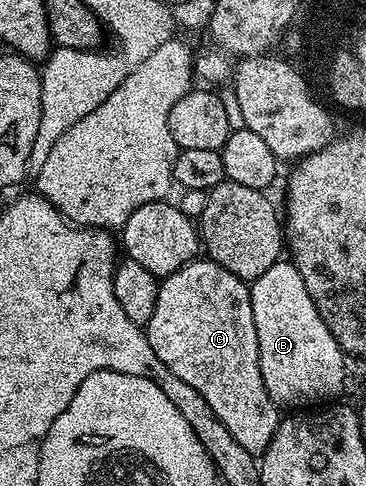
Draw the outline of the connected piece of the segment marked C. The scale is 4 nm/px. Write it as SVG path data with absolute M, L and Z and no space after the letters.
M208 257L195 258L183 265L183 269L160 280L155 313L144 332L149 338L151 349L155 349L155 357L159 357L159 361L163 361L163 365L167 365L175 377L187 381L187 385L191 385L191 389L195 389L199 397L211 405L215 417L227 425L227 433L231 433L231 437L235 437L235 441L239 441L247 453L260 457L265 454L271 437L275 437L279 408L264 388L249 290L250 284L246 280L235 277L235 273L223 269L223 265Z

